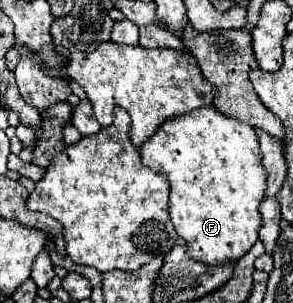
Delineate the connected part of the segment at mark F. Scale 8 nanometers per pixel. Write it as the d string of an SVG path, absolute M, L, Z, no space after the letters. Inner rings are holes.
M203 106L195 112L167 118L155 134L139 148L145 166L163 174L171 184L169 216L177 234L187 242L189 254L211 266L239 260L257 240L259 230L259 202L265 190L265 174L259 168L259 140L251 126L237 118L227 118L215 106Z

